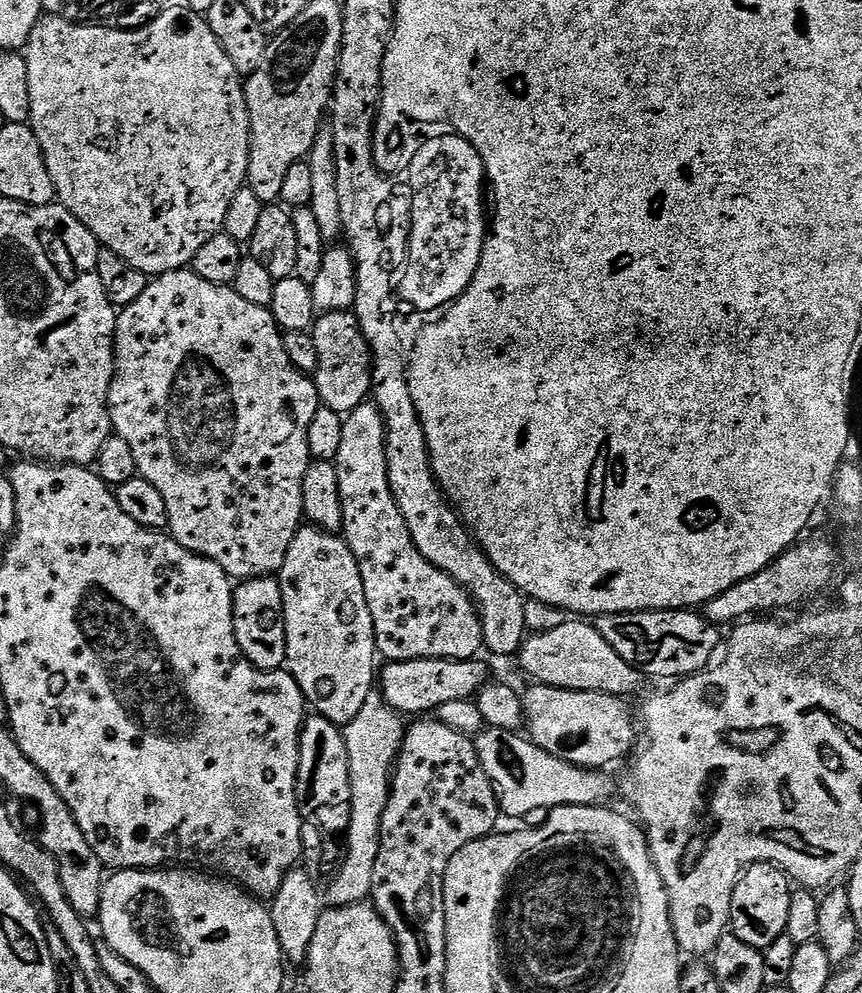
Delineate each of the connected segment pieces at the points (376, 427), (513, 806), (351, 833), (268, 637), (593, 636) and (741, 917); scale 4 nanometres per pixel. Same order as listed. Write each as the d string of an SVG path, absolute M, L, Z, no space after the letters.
M374 402L362 403L344 416L342 447L338 449L334 463L344 515L342 535L360 567L370 618L374 622L377 653L388 662L414 658L473 659L479 653L476 651L484 648L480 611L462 585L438 570L438 566L426 562L418 546L414 546L414 538L410 530L406 530L406 518L402 518L402 510L398 510L398 502L394 502L394 494L390 490L386 426Z
M485 727L475 737L474 743L478 758L496 787L505 817L528 816L539 808L551 810L563 808L566 804L607 805L611 801L608 799L618 792L617 781L615 784L607 776L607 771L575 768L562 758L554 758L554 754L542 750L519 731Z
M372 691L362 705L362 710L349 724L343 725L344 741L346 742L346 754L350 754L350 794L352 805L350 806L350 826L346 833L348 849L344 852L344 861L336 872L328 892L326 888L326 900L333 908L341 908L347 904L359 904L367 901L372 895L372 883L374 882L374 862L378 862L378 850L380 849L380 827L382 826L382 814L386 810L388 795L392 789L392 773L396 766L396 759L400 757L400 747L404 741L406 720L401 713L391 708L380 695L379 691Z
M259 576L253 580L241 580L232 593L232 613L234 614L234 634L244 657L256 668L264 672L283 669L286 664L286 626L284 625L284 599L280 581L276 576Z
M568 618L564 625L549 632L531 633L520 648L519 660L529 681L562 690L601 692L629 698L646 683L644 673L630 666L630 662L626 662L626 658L622 658L622 654L598 634L595 623L580 618Z
M757 862L748 865L736 879L736 885L730 898L730 914L728 922L731 935L742 938L746 946L766 949L770 942L785 935L790 918L790 898L794 888L788 878L788 873L774 864Z

